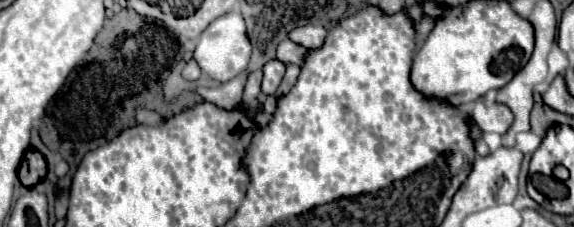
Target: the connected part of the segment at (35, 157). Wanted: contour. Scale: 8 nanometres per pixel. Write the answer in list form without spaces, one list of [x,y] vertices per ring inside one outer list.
[[[29,149],[21,161],[19,167],[19,179],[25,187],[33,187],[35,183],[39,183],[47,173],[47,163],[43,153],[39,153],[37,149]]]

